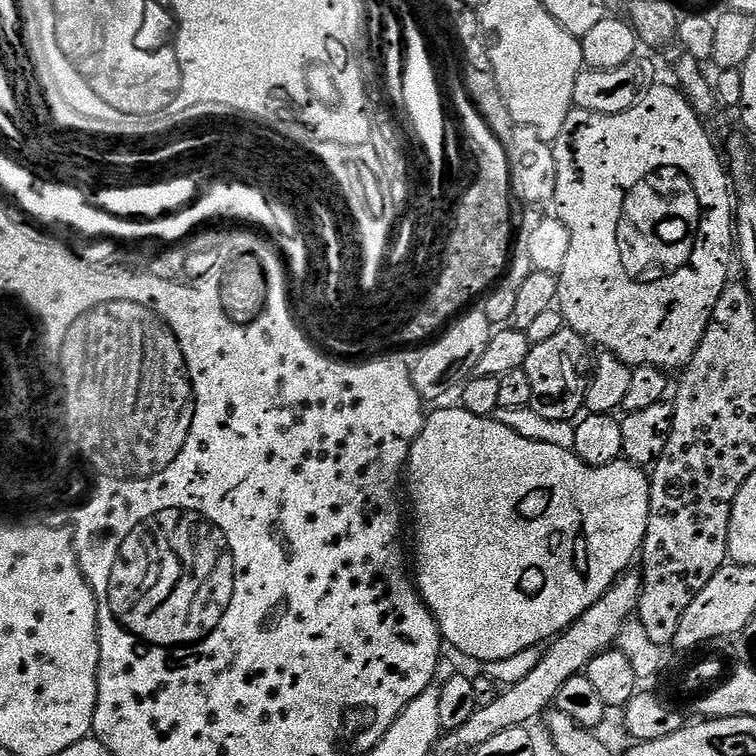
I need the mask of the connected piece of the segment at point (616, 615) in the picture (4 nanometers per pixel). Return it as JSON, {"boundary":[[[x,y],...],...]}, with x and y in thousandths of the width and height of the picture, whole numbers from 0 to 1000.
{"boundary":[[[836,761],[821,762],[790,799],[780,802],[780,807],[770,812],[770,817],[761,820],[750,833],[734,843],[718,858],[712,881],[706,881],[706,886],[701,886],[701,892],[696,892],[690,902],[663,914],[661,921],[648,929],[648,934],[631,937],[615,958],[606,960],[606,966],[591,970],[579,985],[581,993],[614,995],[618,989],[628,992],[638,987],[638,981],[648,981],[648,976],[664,971],[664,966],[692,963],[713,954],[734,933],[735,919],[738,913],[743,913],[745,905],[754,902],[754,897],[769,893],[787,868],[806,861],[819,848],[820,835],[837,819],[847,798],[848,763]]]}

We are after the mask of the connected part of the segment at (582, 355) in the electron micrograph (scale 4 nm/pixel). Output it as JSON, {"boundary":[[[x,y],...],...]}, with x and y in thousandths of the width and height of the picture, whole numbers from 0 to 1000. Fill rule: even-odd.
{"boundary":[[[750,431],[733,442],[733,447],[704,456],[692,488],[701,500],[701,538],[717,548],[717,553],[755,557],[769,549],[778,504],[786,491],[786,476],[782,470],[778,472],[778,460],[780,462],[779,451]]]}

